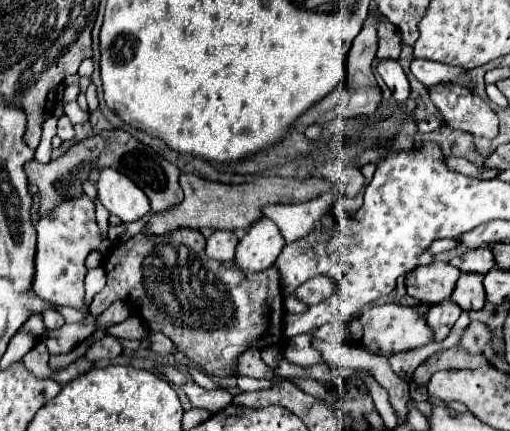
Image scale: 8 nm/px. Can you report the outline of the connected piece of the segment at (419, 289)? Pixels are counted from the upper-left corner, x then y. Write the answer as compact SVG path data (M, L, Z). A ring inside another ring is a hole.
M433 262L429 266L419 266L405 276L407 294L425 304L439 304L447 300L455 288L461 274L445 262Z

